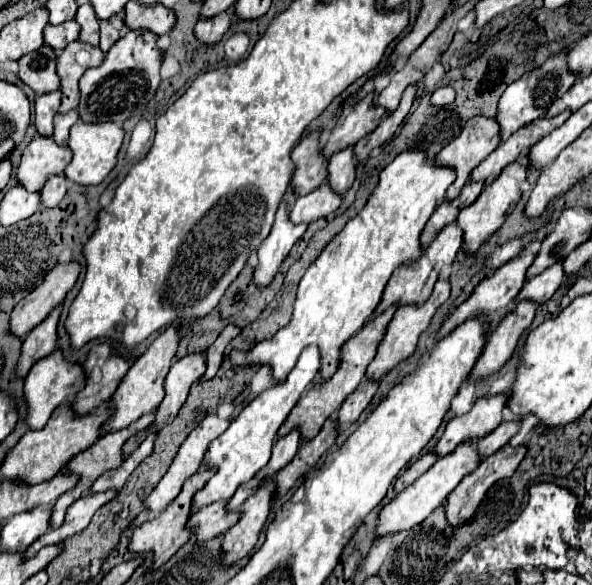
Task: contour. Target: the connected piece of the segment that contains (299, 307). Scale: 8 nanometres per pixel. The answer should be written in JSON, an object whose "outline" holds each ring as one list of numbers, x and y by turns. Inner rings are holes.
{"outline":[[409,148,409,150,401,152,381,172,379,186,369,196,365,208,345,224,345,228,323,248,323,252,307,268,305,276,301,278,299,288,297,288,291,322,285,328,281,328,271,340,263,340,261,344,255,344,253,350,231,352,231,356,229,356,231,364,237,364,237,366,271,364,273,378,277,382,281,382,297,364,301,350,309,344,317,344,321,348,321,358,323,358,319,376,321,376,321,380,327,380,329,376,333,376,333,372,337,370,337,366,341,362,341,344,345,344,355,332,359,332,363,328,363,324,371,318,377,304,381,302,385,284,389,282,393,268,397,268,405,260,417,260,417,256,421,256,421,252,423,252,421,232,423,232,427,220,431,218,433,210,437,208,437,204,441,204,441,200,445,200,445,192,453,184,453,180,455,180,455,170,437,166,427,156,425,150]]}

